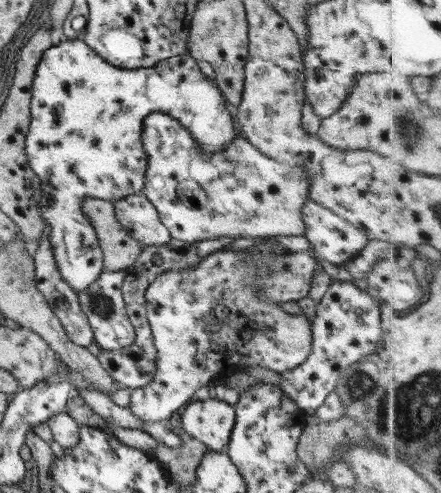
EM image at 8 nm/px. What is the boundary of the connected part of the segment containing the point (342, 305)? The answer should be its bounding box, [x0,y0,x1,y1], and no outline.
[278,281,385,415]

